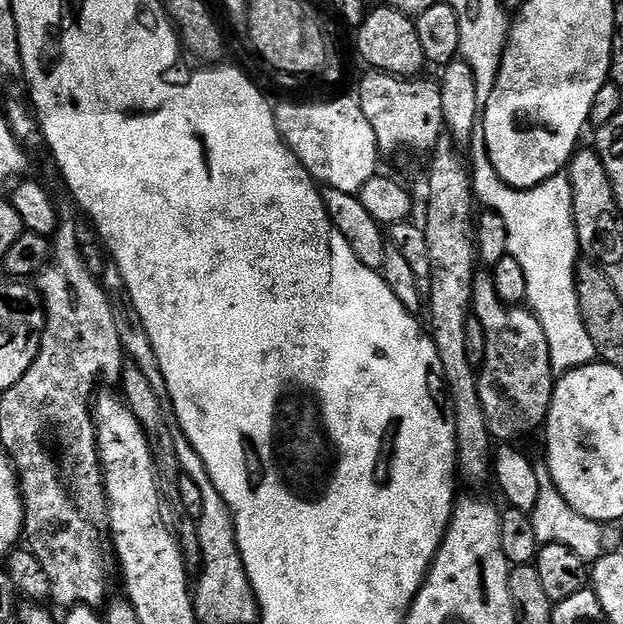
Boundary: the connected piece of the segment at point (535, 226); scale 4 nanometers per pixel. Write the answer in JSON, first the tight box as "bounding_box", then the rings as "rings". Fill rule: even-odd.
{"bounding_box":[467,138,598,374],"rings":[[[484,138],[474,139],[467,152],[471,157],[473,195],[480,203],[481,200],[485,203],[488,211],[503,218],[507,226],[509,255],[519,262],[519,266],[523,266],[523,275],[527,278],[525,298],[528,307],[539,318],[543,334],[547,334],[554,373],[564,374],[594,363],[598,359],[595,342],[591,342],[591,334],[587,334],[587,326],[583,326],[581,321],[575,290],[579,245],[568,175],[552,176],[535,188],[514,189],[499,178]]]}

